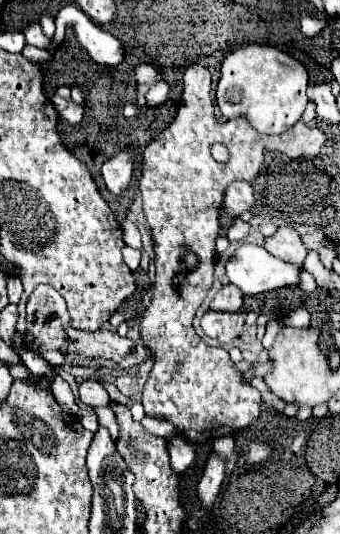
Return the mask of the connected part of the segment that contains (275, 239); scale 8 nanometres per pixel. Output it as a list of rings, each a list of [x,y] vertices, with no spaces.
[[[278,228],[278,232],[274,236],[264,240],[264,248],[270,254],[274,254],[286,262],[292,262],[292,264],[302,264],[308,254],[306,246],[302,244],[300,234],[294,228]]]

